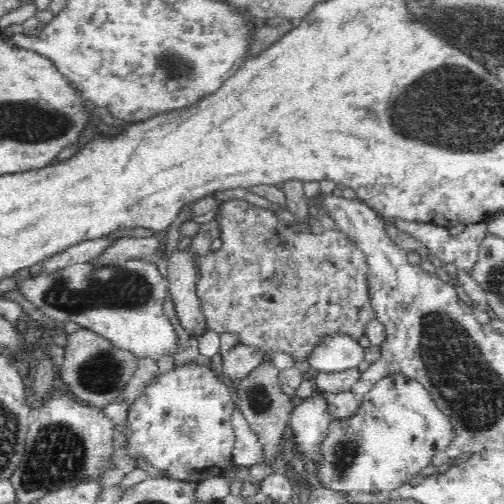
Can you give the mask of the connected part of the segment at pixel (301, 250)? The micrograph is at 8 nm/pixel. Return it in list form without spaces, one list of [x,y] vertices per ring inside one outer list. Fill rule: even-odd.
[[[228,199],[216,204],[214,210],[216,212],[215,216],[222,227],[220,239],[223,244],[220,250],[209,253],[199,261],[201,278],[197,286],[198,299],[201,300],[202,311],[206,312],[208,330],[218,334],[236,334],[242,344],[256,346],[268,354],[281,351],[292,356],[295,361],[307,361],[308,356],[312,354],[312,350],[322,342],[324,336],[344,333],[359,340],[361,336],[365,335],[365,327],[371,321],[376,320],[374,310],[371,310],[372,306],[368,291],[367,275],[369,269],[365,255],[354,245],[354,242],[348,238],[345,232],[334,229],[332,232],[320,235],[312,233],[308,228],[299,228],[297,232],[294,232],[290,229],[291,225],[282,223],[270,209],[254,205],[245,199]]]

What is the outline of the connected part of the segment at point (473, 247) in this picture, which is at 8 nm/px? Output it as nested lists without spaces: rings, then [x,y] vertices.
[[[392,218],[392,224],[406,234],[413,236],[427,251],[446,264],[454,264],[467,273],[479,258],[479,251],[487,235],[488,221],[470,223],[464,234],[451,235],[445,226],[428,222],[416,222]]]

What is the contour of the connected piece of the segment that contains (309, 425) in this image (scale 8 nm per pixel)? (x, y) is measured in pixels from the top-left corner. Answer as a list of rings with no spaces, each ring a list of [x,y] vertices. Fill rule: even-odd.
[[[318,389],[310,398],[296,401],[289,420],[296,451],[313,462],[318,455],[318,442],[322,442],[331,418],[326,394]]]

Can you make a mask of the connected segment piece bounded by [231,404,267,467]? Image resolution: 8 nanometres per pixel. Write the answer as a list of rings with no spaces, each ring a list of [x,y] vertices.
[[[238,404],[232,410],[231,423],[235,432],[234,464],[246,467],[263,464],[267,458],[262,443],[245,419]]]

